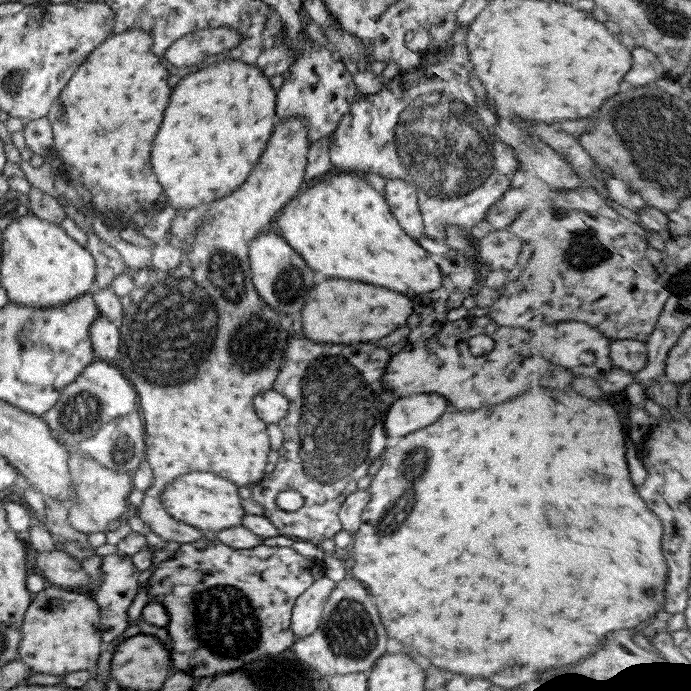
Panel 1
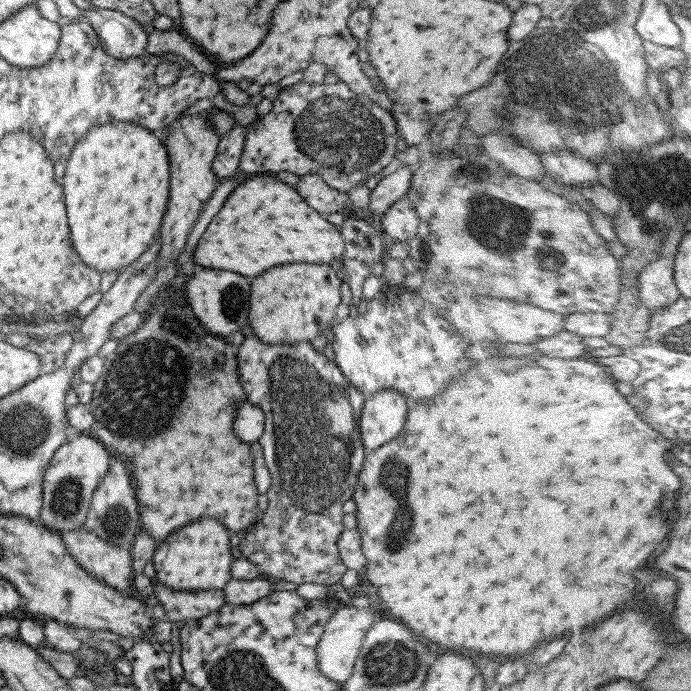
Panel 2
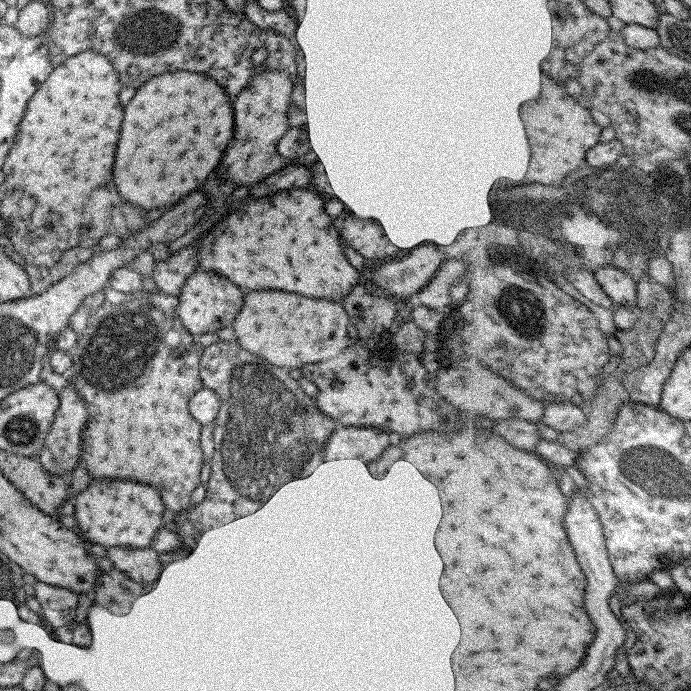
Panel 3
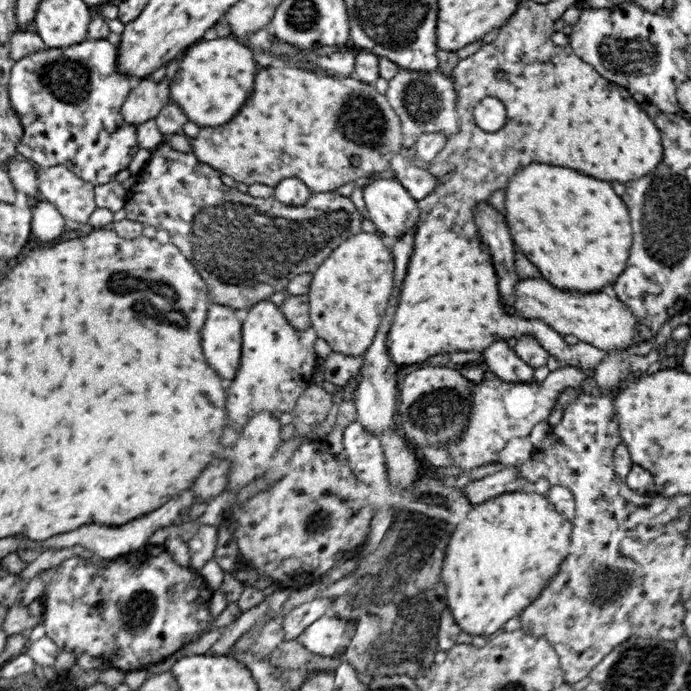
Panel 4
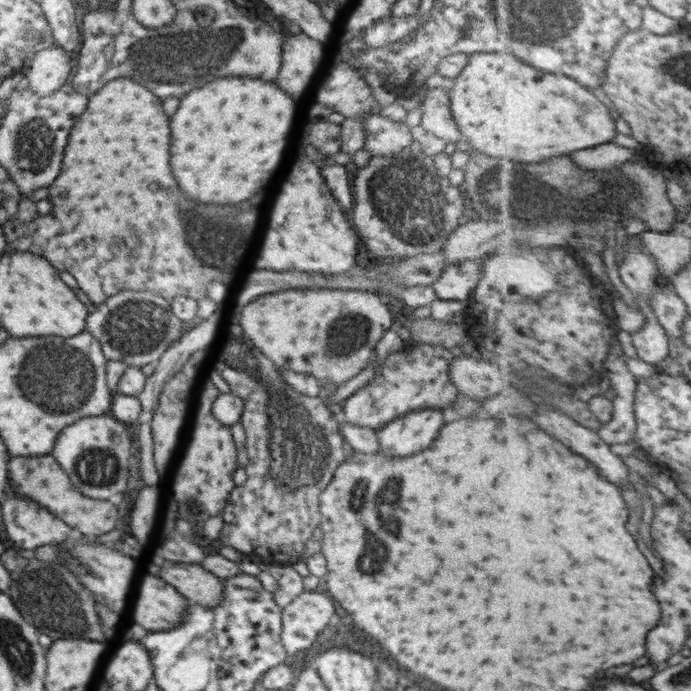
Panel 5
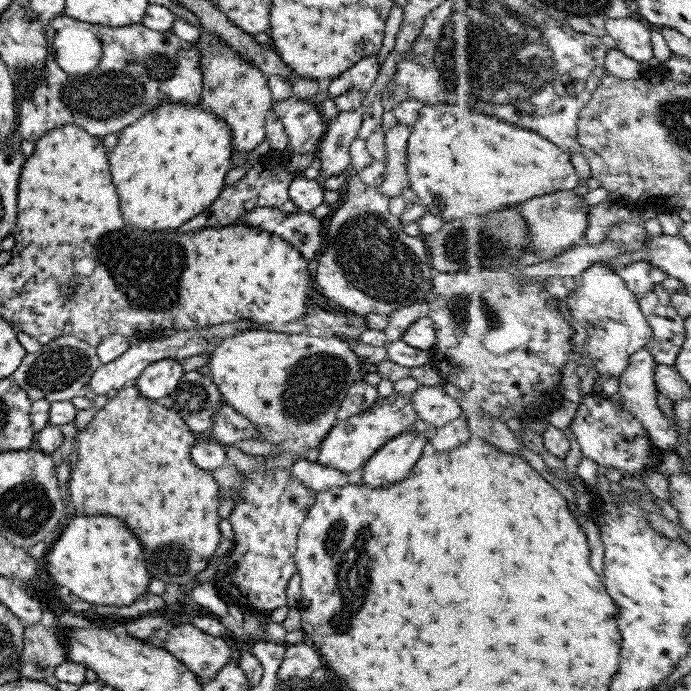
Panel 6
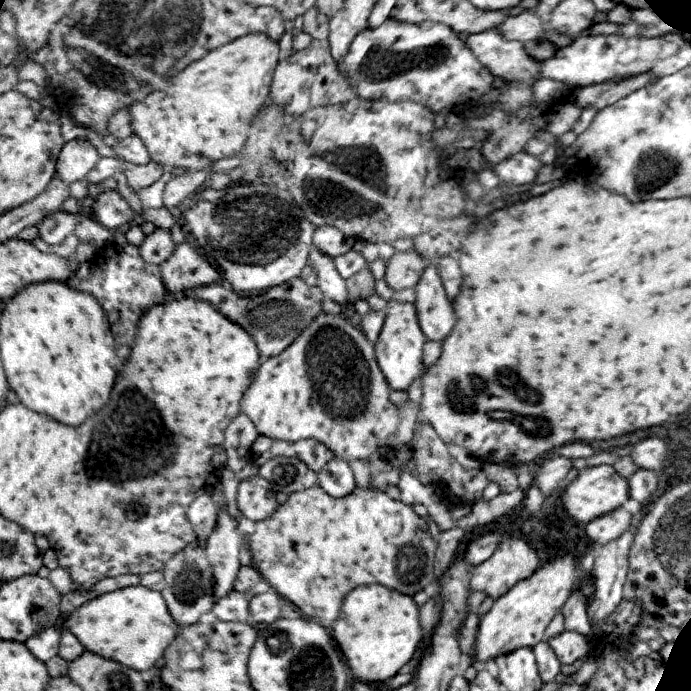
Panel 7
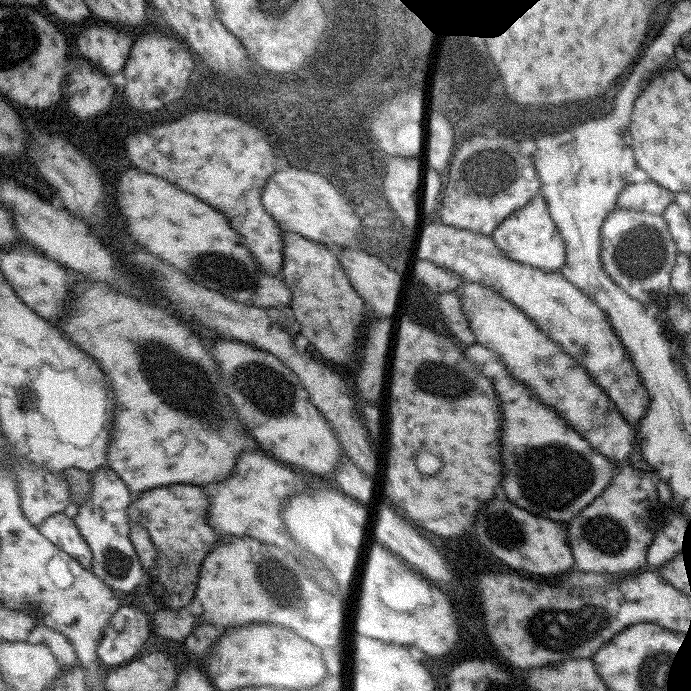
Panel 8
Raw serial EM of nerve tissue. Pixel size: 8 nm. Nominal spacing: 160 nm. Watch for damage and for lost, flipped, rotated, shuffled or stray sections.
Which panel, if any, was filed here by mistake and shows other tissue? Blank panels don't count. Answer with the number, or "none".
8

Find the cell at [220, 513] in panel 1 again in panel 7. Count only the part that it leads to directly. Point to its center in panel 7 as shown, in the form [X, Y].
[378, 630]

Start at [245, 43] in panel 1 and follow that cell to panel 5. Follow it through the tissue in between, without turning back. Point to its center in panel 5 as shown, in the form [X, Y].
[224, 35]

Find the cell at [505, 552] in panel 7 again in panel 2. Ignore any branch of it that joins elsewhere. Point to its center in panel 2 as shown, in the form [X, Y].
[178, 608]

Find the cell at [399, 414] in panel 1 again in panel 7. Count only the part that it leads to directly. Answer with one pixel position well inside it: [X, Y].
[435, 313]

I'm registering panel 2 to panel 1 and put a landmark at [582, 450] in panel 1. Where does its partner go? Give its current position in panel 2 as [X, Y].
[567, 406]

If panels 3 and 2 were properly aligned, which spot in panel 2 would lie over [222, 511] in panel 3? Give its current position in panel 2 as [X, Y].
[286, 525]

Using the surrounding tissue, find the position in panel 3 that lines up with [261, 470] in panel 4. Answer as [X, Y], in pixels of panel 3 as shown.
[480, 378]

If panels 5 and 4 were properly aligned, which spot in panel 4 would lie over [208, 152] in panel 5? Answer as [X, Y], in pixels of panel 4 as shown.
[570, 211]

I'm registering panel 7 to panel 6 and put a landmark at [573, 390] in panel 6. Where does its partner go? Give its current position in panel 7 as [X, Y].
[461, 124]

